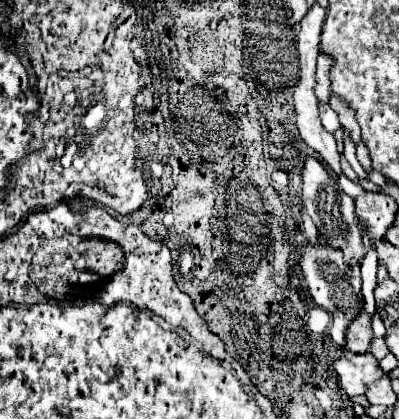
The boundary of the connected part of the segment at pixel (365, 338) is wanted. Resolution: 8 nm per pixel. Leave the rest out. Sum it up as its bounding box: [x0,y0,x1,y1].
[345,310,373,354]

